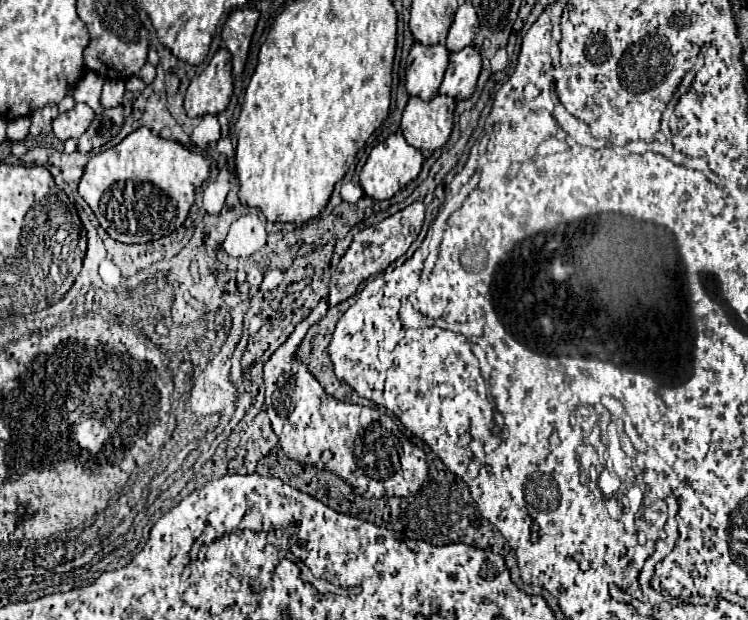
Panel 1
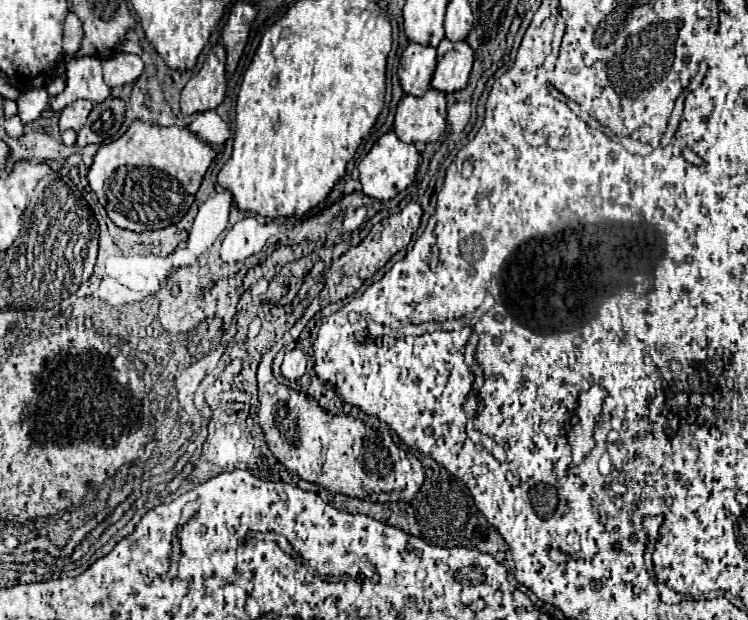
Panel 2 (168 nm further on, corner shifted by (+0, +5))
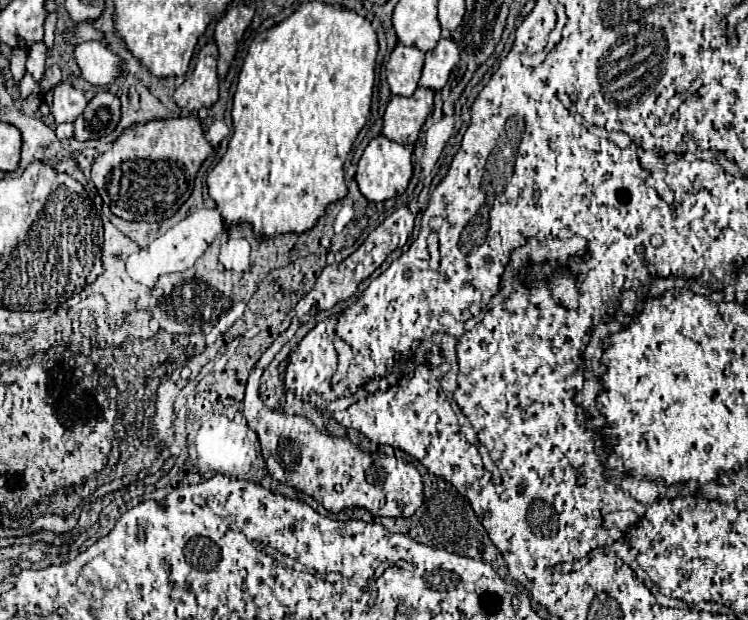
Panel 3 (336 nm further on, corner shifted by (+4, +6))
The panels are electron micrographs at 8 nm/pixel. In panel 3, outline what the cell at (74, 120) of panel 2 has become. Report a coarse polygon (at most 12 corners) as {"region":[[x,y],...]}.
{"region":[[70,83],[52,91],[52,115],[56,123],[82,115],[84,93]]}

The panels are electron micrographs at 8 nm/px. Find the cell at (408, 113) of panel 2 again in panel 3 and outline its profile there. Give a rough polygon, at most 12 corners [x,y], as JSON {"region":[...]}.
{"region":[[434,93],[392,97],[382,135],[414,145],[432,109]]}

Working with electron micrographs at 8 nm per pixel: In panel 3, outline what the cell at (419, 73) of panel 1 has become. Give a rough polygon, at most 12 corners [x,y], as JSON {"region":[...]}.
{"region":[[398,43],[386,63],[392,95],[418,87],[424,53]]}

